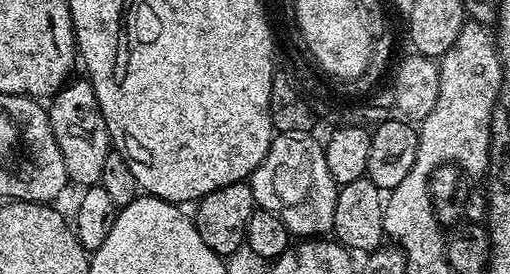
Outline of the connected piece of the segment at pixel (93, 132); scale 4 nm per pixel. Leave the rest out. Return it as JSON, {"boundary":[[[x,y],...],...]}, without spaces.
{"boundary":[[[81,77],[78,83],[66,83],[53,96],[47,110],[70,180],[74,184],[78,183],[77,187],[81,189],[98,186],[103,173],[103,161],[107,161],[111,150],[111,140],[105,118],[99,109],[99,101],[95,97],[93,84],[85,77]]]}

